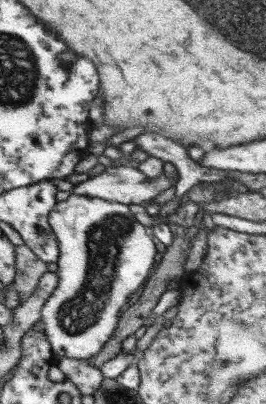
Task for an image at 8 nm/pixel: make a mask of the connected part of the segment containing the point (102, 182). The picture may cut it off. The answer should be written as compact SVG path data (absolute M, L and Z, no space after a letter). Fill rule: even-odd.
M109 166L101 174L74 184L71 194L129 206L131 203L147 203L169 187L173 187L173 183L165 171L155 181L149 181L139 169L132 166Z

